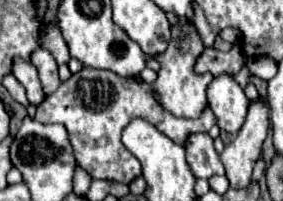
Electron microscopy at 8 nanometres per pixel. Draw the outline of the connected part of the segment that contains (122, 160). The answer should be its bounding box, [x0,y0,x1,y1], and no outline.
[35,68,215,184]

